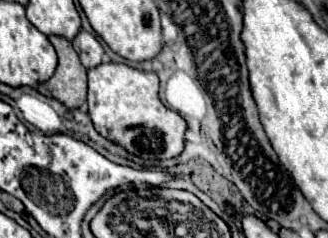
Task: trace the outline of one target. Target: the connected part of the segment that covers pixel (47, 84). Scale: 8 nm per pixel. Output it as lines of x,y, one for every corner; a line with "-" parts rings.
51,35
49,41
59,55
59,63
57,63
57,69
51,75
51,79
37,85
37,91
41,95
61,101
69,109
77,109
85,103
87,69
81,65
69,39

